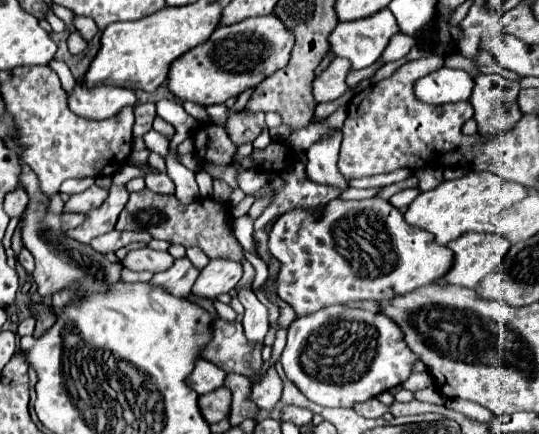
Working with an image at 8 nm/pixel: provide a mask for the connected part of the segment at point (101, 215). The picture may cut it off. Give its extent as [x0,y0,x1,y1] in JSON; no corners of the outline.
[60,163,146,243]

